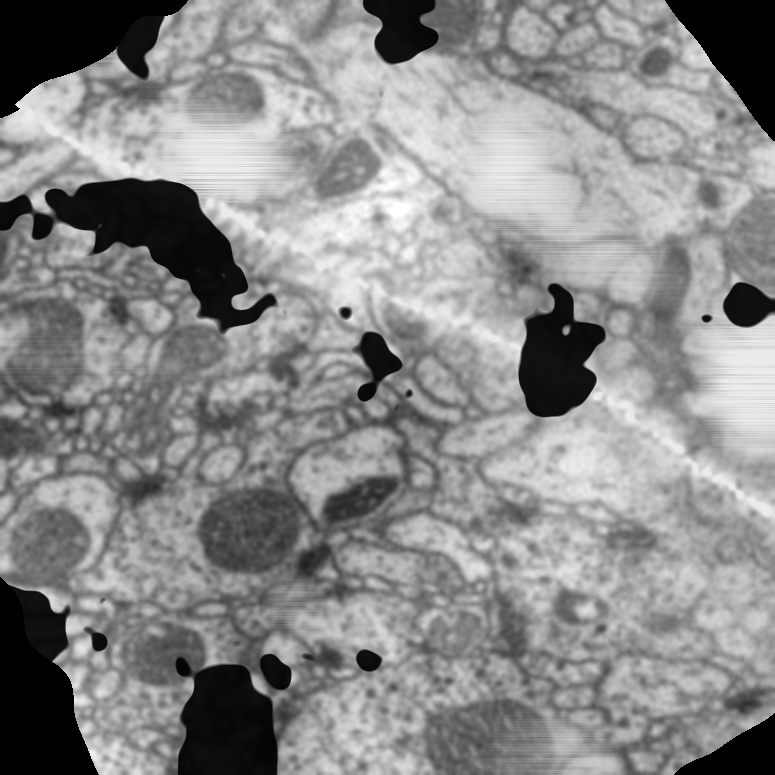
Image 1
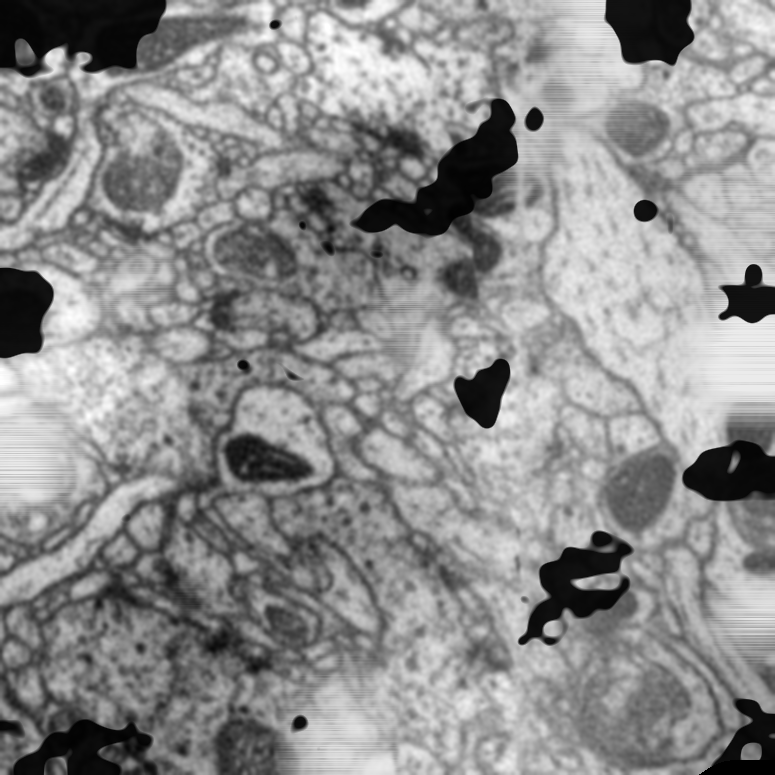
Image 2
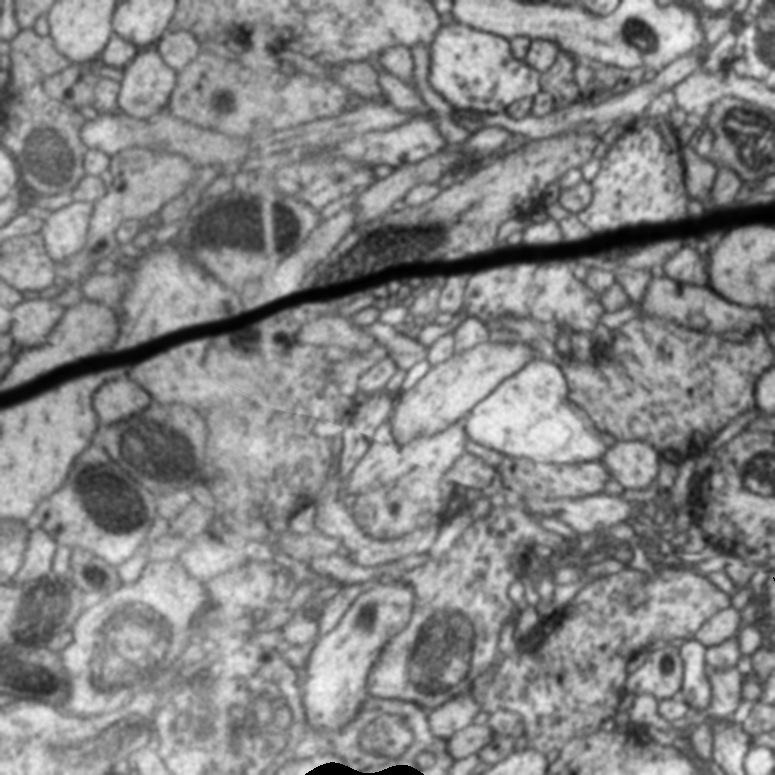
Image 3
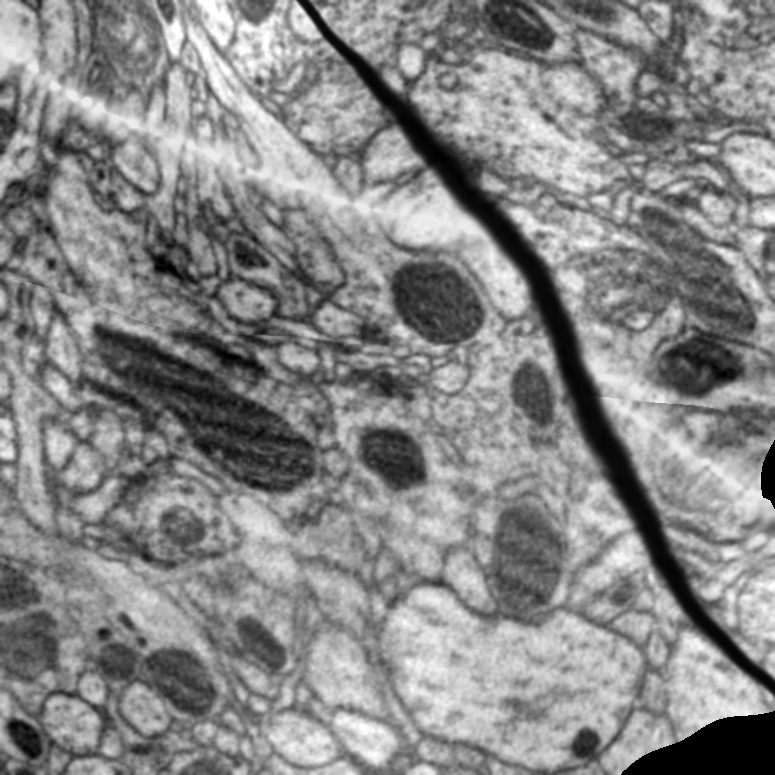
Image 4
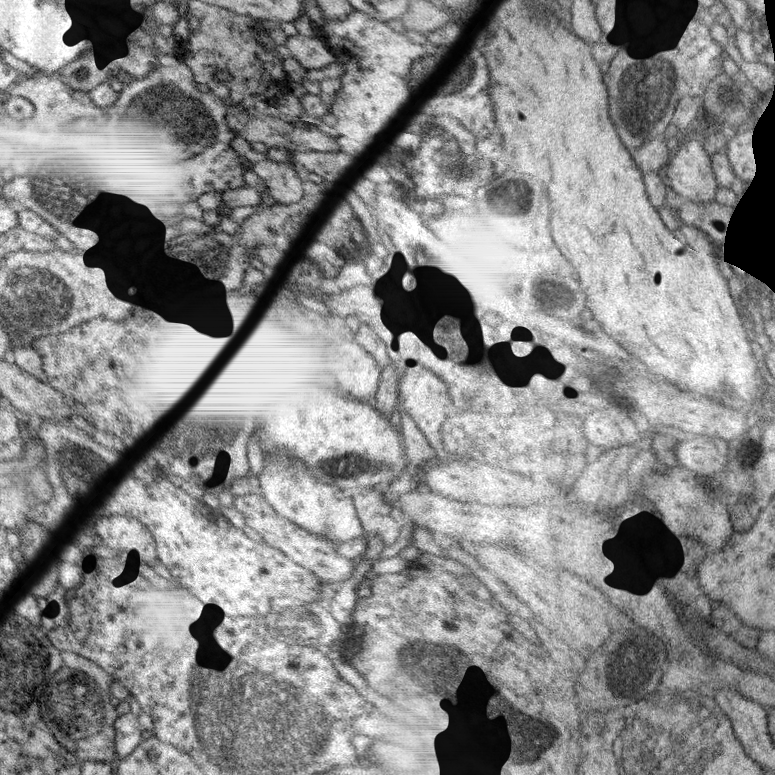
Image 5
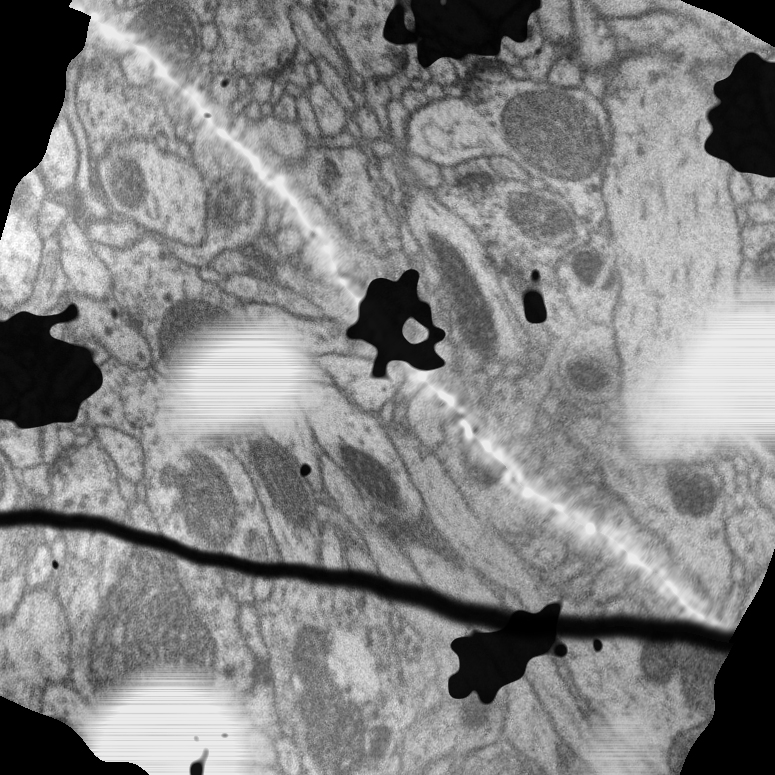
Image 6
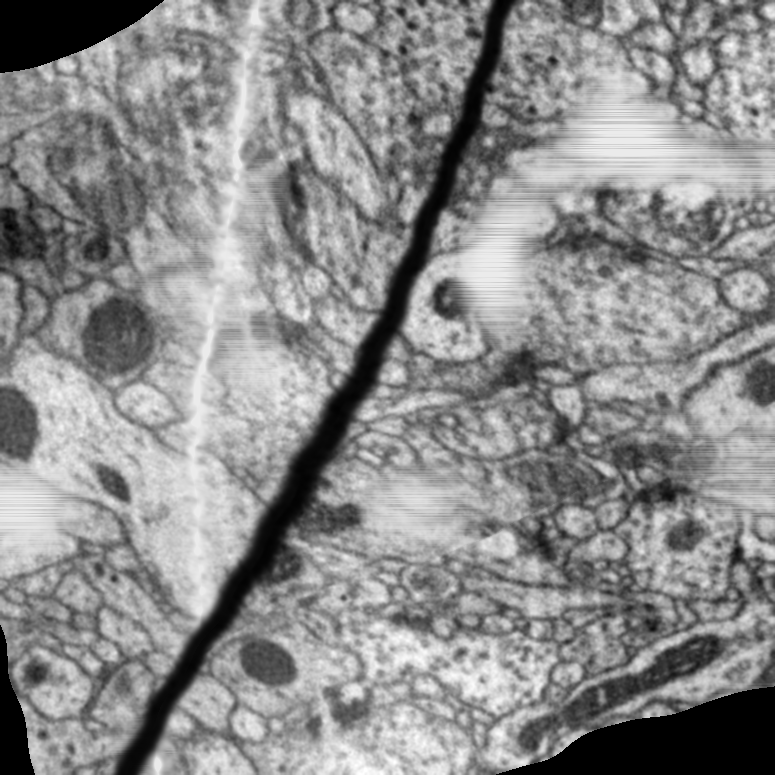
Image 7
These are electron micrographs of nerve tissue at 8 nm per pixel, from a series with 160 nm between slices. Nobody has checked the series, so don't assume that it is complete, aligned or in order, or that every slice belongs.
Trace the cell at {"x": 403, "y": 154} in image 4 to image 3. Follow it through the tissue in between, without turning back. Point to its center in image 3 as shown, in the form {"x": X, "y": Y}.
{"x": 633, "y": 466}

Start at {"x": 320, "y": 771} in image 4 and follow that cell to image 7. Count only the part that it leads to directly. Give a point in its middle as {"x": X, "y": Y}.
{"x": 73, "y": 591}

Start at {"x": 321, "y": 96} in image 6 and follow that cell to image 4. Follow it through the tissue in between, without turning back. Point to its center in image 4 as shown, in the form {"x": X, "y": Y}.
{"x": 250, "y": 303}

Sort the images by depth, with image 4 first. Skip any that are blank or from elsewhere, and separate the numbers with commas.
4, 3, 7, 2, 1, 5, 6

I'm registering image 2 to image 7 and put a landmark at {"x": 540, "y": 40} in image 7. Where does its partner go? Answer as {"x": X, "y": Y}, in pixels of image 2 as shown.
{"x": 119, "y": 685}

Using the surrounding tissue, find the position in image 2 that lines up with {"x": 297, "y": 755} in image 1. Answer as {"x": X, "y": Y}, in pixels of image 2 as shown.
{"x": 85, "y": 647}

